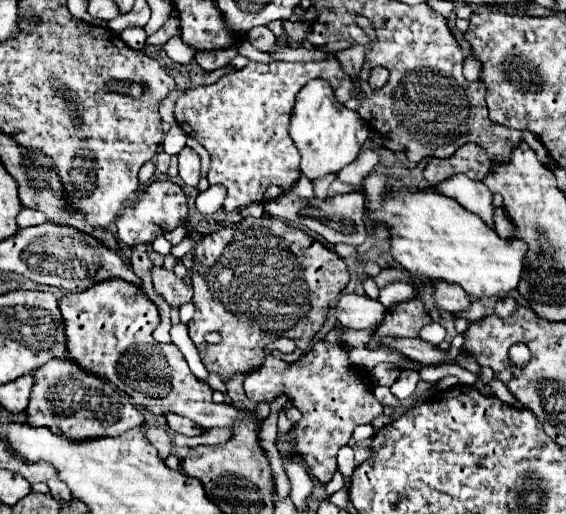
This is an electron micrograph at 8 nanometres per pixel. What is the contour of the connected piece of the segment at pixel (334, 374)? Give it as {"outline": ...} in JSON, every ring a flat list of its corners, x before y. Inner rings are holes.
{"outline":[[317,341,311,351,297,363,285,363,281,359,267,359,263,367,247,375,243,387,251,401,271,403,277,395,287,393,295,407,303,413,301,421,293,425,297,455,303,457,313,477,329,483,337,469,337,451,347,445,353,429,363,423,371,423,383,413,383,405,375,399,373,387,363,385,357,377,357,367,347,359,347,347]]}

